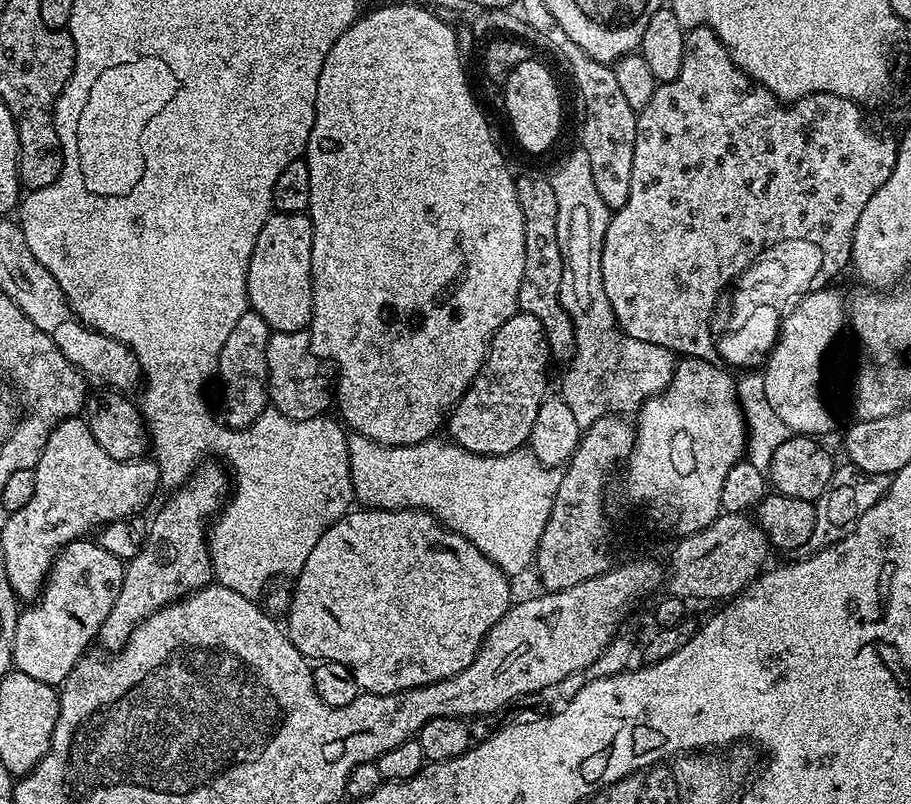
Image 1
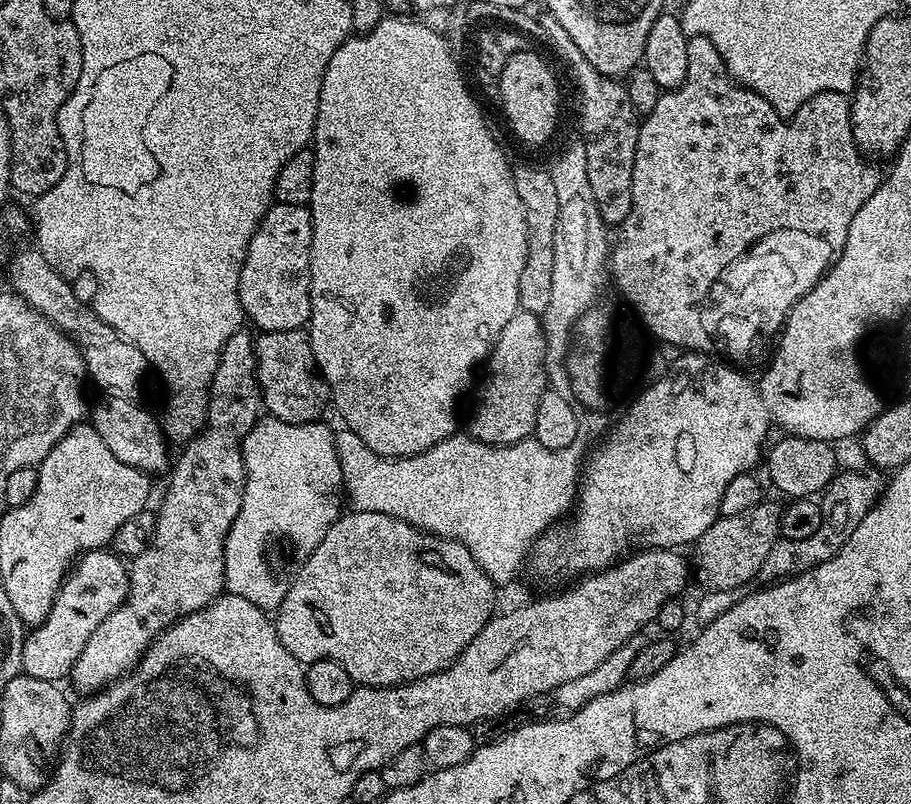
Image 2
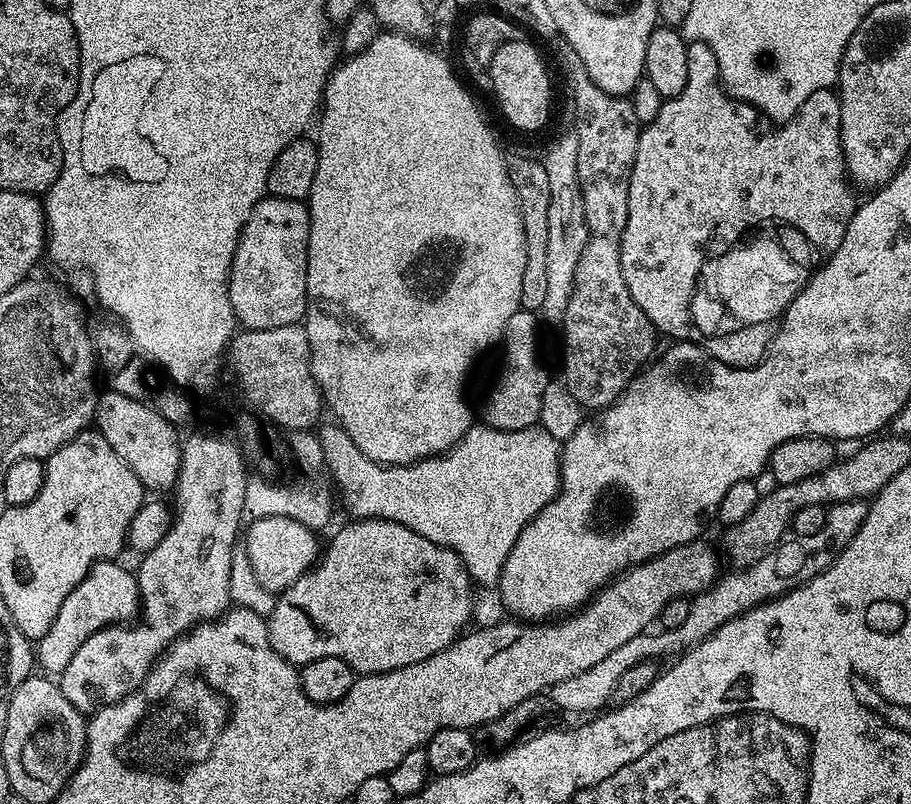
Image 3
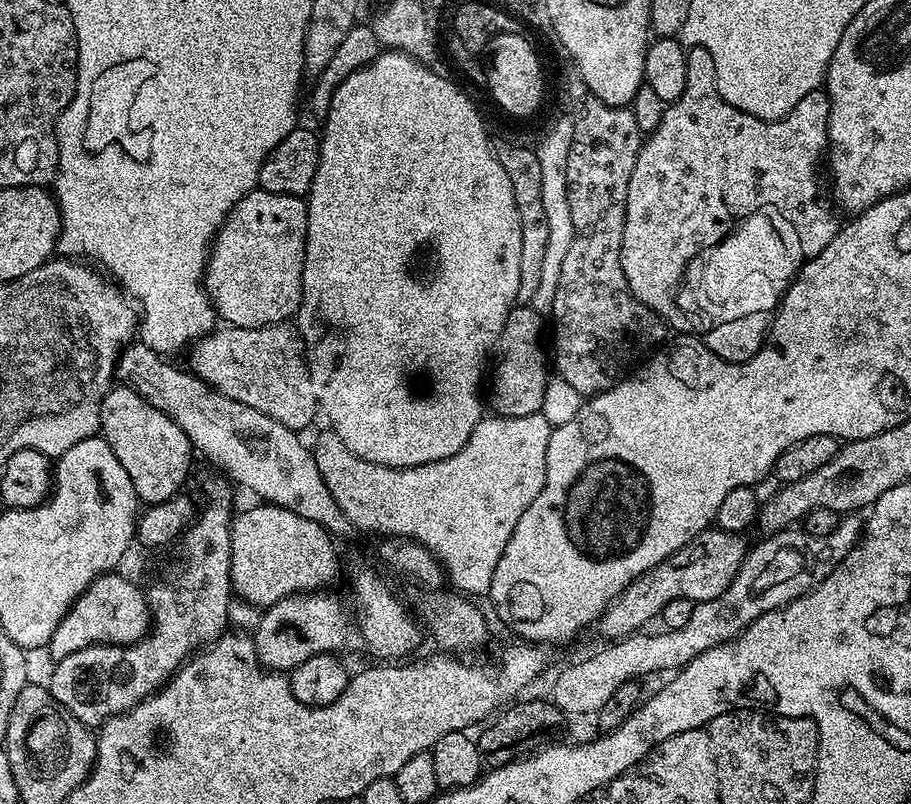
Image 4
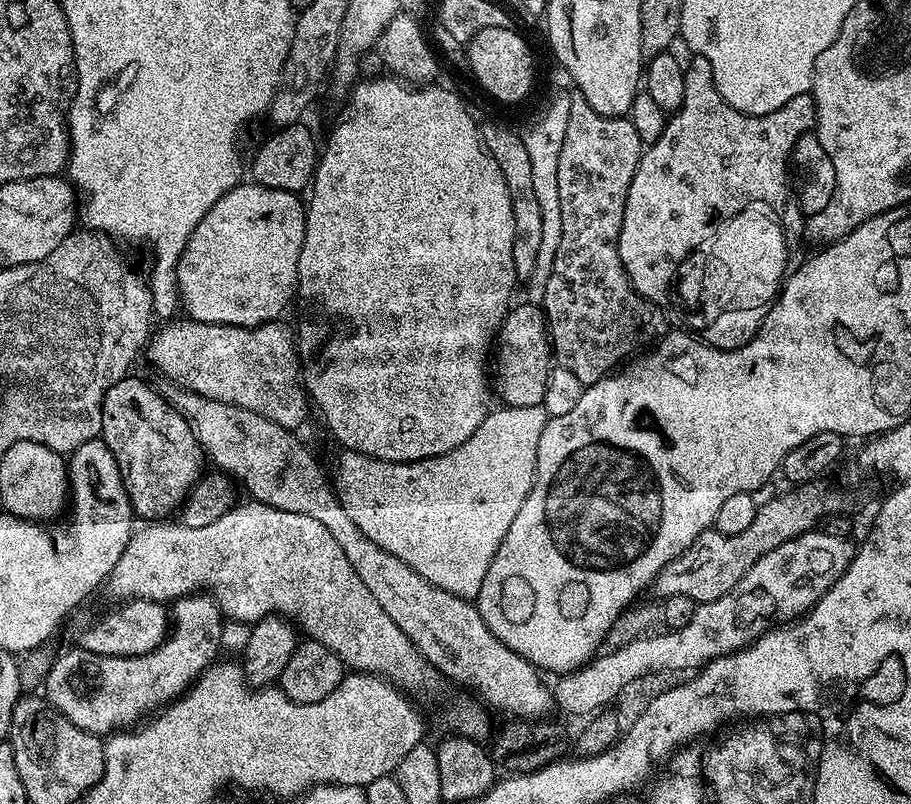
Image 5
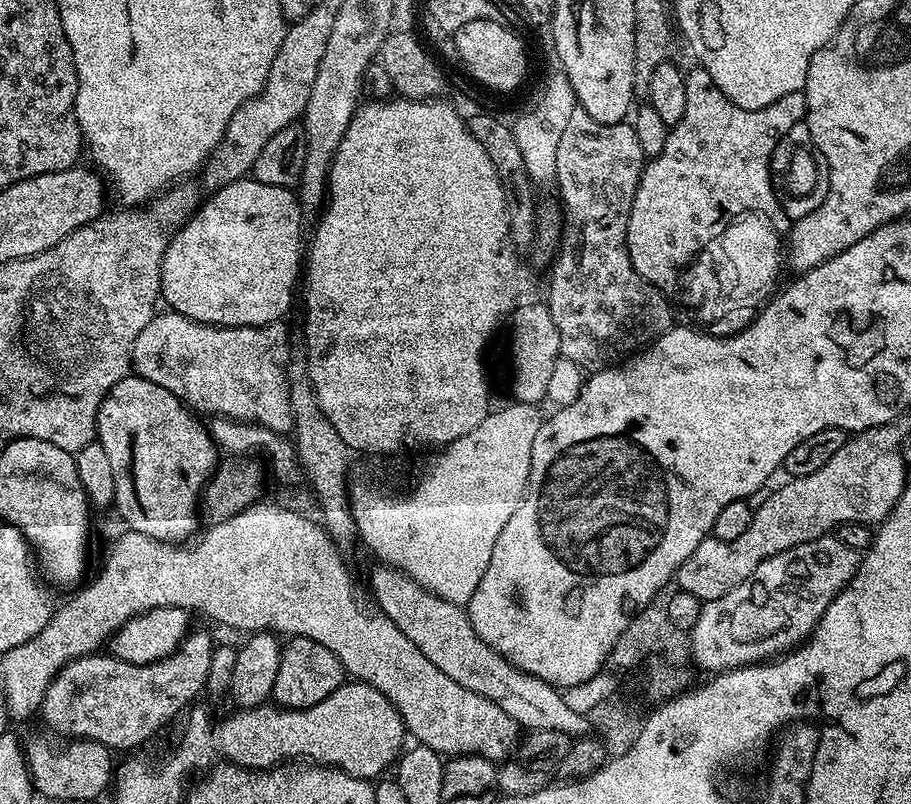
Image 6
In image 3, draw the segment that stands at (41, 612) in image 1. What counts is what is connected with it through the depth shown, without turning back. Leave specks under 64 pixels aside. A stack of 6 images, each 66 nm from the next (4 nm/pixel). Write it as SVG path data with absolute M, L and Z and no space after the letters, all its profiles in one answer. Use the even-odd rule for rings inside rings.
M115 559L100 560L92 566L82 582L66 594L66 602L62 602L62 610L58 610L58 618L46 630L34 648L34 660L40 664L45 673L58 674L66 670L70 658L90 638L90 634L98 634L98 630L111 628L114 624L131 621L140 610L140 591L136 588L136 577L127 572Z

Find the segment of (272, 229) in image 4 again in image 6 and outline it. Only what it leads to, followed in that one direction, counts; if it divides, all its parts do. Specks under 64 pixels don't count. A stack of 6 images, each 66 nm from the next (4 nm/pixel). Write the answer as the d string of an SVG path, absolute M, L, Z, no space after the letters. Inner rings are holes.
M251 178L235 180L224 188L217 188L211 193L208 201L201 203L194 212L172 233L168 248L160 263L160 295L163 303L171 311L182 314L191 320L197 320L199 324L216 324L219 328L261 328L267 324L275 324L283 321L288 307L292 304L292 295L297 295L296 279L302 276L302 244L300 248L300 216L302 209L297 193L292 188L282 186L270 186L266 182L258 182Z

